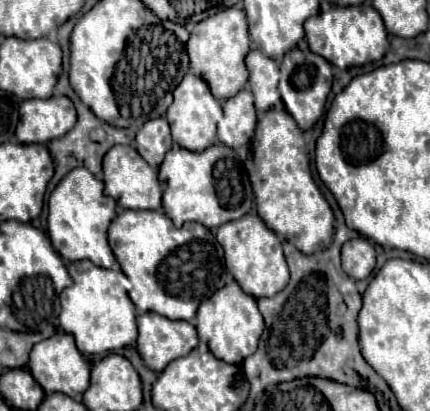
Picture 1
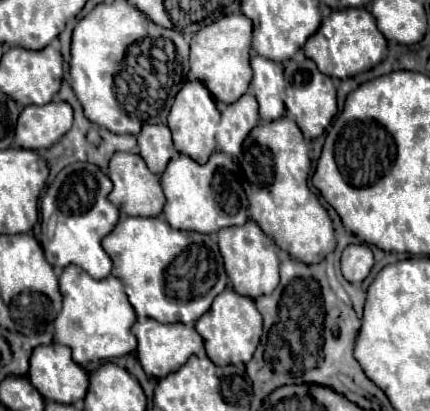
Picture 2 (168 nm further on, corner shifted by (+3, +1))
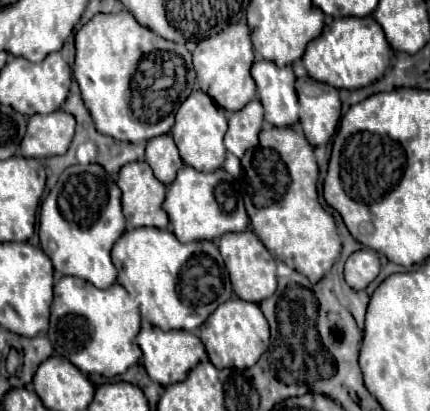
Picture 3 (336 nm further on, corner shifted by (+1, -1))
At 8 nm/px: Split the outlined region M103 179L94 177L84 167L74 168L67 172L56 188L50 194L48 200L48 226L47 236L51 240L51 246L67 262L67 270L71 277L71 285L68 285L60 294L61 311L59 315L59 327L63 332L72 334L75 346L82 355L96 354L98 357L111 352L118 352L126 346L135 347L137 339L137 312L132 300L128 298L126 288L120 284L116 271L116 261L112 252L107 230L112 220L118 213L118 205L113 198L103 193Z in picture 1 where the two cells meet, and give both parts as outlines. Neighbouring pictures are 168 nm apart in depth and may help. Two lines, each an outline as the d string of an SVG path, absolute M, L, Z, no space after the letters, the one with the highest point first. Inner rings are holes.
M79 167L67 172L50 194L47 236L51 246L65 262L86 259L102 268L115 268L116 261L108 242L107 230L119 208L113 198L104 195L103 188L102 178L94 177L88 169Z
M86 259L67 262L67 270L72 283L60 294L59 327L61 331L74 336L75 346L82 355L96 354L100 357L111 352L118 352L126 346L135 347L137 339L137 312L135 312L136 308L132 300L128 298L129 294L126 292L126 288L118 280L117 269L116 267L113 269L102 268Z

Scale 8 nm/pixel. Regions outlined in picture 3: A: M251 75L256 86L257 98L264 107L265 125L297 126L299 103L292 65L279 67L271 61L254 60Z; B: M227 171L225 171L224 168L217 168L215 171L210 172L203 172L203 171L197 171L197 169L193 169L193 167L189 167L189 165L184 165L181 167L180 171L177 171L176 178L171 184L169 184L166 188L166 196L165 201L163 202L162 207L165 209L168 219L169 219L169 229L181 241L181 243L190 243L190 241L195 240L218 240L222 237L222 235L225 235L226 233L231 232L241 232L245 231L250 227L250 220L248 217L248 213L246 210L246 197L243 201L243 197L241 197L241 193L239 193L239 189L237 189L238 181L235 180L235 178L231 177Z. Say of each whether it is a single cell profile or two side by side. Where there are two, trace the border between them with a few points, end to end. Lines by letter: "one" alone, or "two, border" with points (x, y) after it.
A: one
B: one

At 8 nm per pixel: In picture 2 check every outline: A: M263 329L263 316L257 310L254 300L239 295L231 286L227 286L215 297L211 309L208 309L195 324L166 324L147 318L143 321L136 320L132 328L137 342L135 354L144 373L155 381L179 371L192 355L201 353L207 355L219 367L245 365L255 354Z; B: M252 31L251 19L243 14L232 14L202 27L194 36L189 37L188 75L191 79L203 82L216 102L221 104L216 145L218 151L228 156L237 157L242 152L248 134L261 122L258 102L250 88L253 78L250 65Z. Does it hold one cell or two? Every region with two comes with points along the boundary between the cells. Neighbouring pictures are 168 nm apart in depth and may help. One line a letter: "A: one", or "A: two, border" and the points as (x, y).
A: two, border (194, 324), (196, 332), (203, 341), (203, 352)
B: two, border (250, 91), (245, 92), (235, 102), (221, 105)

